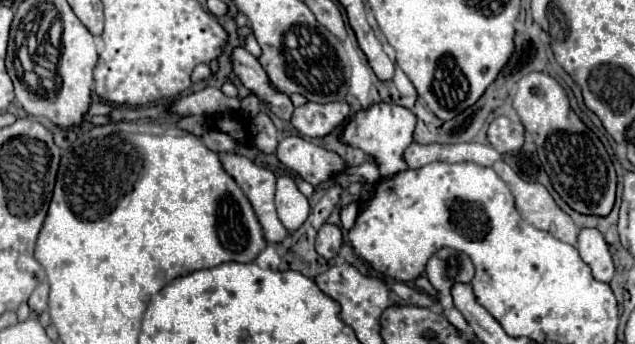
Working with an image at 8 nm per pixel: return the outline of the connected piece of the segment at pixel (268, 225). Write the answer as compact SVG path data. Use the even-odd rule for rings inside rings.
M221 153L221 163L223 163L223 169L237 181L237 185L251 201L257 213L257 219L263 227L265 239L269 243L279 243L287 235L287 229L277 219L275 205L273 205L275 175L269 169L257 167L247 157L241 157L235 153Z

